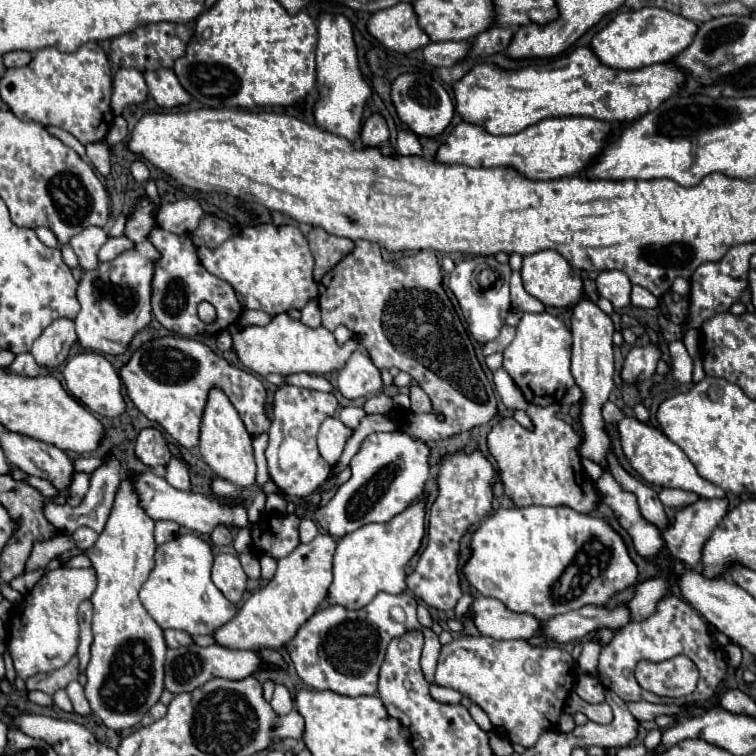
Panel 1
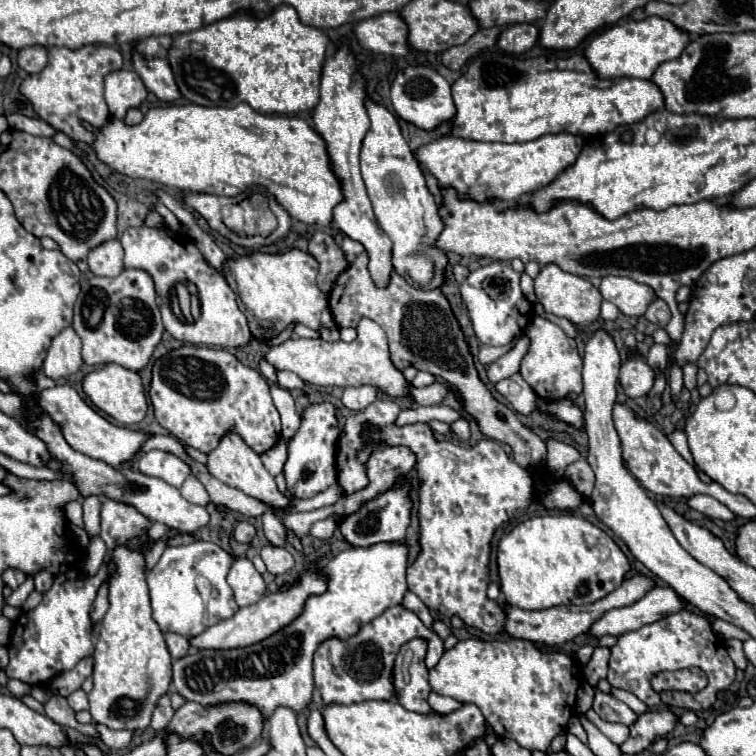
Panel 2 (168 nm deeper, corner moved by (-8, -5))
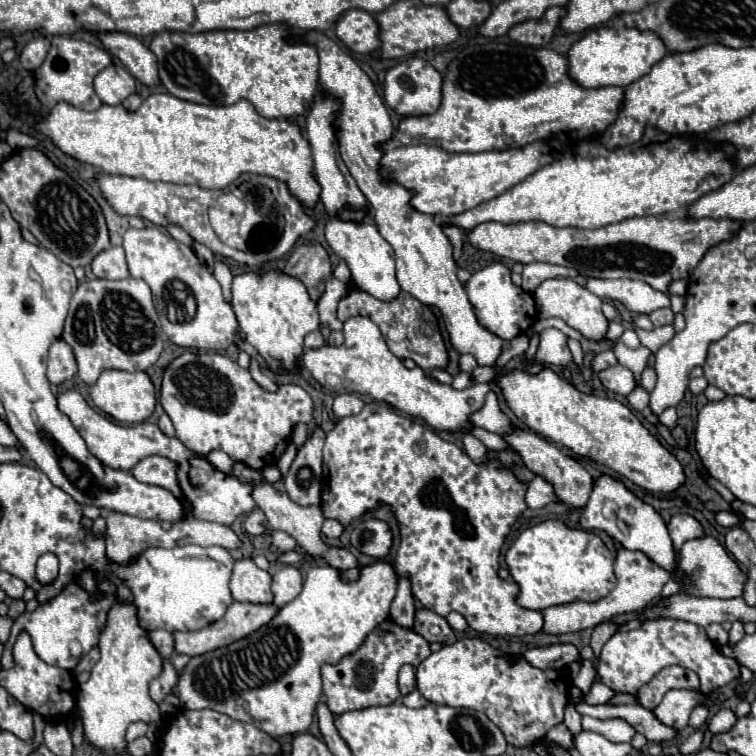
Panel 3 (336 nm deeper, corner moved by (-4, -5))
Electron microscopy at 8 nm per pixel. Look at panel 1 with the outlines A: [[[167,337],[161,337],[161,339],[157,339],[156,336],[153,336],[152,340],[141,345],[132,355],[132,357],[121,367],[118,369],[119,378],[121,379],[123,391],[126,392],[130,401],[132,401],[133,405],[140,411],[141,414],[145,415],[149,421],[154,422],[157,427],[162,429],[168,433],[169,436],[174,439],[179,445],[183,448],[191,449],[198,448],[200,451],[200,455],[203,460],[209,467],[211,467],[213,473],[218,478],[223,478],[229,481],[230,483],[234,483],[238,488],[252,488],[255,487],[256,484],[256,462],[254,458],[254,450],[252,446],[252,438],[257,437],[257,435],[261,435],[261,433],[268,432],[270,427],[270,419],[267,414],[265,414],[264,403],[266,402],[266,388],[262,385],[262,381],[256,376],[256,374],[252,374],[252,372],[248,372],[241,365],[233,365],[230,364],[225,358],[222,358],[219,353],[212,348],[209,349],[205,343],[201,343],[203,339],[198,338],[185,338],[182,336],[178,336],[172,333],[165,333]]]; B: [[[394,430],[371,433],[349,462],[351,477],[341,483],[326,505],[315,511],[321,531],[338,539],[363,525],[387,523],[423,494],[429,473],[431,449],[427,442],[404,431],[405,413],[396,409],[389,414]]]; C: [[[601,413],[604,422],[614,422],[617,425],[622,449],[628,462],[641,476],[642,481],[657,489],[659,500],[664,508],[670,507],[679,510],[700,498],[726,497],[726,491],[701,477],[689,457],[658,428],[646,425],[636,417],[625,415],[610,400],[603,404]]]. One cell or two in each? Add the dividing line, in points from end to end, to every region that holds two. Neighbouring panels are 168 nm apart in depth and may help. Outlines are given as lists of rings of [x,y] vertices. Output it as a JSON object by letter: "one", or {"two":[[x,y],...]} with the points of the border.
{"A":{"two":[[252,437],[226,395],[215,386],[208,392],[202,410],[198,447]]},"B":"one","C":{"two":[[657,489],[660,487],[680,488],[694,492],[700,497]]}}

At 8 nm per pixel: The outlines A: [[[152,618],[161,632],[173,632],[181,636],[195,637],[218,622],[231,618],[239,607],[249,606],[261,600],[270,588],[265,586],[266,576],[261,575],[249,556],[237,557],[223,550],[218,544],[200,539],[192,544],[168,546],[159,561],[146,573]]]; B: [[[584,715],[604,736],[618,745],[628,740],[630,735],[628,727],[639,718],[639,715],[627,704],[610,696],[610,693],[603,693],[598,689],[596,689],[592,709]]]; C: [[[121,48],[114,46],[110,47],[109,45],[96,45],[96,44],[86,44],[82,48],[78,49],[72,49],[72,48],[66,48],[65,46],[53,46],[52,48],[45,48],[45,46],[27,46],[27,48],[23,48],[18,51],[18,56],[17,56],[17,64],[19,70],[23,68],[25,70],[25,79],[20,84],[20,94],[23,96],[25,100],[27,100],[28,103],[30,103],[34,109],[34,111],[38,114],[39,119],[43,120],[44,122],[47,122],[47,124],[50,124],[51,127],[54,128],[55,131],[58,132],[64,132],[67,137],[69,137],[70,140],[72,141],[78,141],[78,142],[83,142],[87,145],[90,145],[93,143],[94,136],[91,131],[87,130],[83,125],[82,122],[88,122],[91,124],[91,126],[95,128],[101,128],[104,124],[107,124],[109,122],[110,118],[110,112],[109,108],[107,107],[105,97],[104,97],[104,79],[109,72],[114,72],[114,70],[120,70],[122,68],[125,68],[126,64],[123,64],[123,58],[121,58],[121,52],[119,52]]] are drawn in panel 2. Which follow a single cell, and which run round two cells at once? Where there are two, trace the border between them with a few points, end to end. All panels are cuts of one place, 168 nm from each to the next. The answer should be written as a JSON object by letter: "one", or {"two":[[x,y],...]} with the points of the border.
{"A":{"two":[[234,558],[225,578],[233,594],[234,601],[239,606]]},"B":{"two":[[592,710],[606,721],[623,723],[627,727]]},"C":{"two":[[48,49],[47,61],[43,67],[37,72],[27,75]]}}

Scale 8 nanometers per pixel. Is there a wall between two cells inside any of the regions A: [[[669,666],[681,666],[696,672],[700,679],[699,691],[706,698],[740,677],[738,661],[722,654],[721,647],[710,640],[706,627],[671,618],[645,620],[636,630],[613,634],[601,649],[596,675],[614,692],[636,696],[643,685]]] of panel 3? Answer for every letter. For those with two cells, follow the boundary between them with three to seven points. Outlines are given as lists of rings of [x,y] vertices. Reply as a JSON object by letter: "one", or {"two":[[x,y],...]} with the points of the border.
{"A":"one"}

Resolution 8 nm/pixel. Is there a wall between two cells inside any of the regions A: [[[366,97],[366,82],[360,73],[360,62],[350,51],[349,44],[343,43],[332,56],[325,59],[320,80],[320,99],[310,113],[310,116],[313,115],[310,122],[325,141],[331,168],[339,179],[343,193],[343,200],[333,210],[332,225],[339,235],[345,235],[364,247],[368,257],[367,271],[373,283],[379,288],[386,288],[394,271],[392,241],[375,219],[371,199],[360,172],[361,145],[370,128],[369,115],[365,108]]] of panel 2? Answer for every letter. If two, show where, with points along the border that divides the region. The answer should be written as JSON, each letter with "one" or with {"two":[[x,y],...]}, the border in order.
{"A":"one"}

